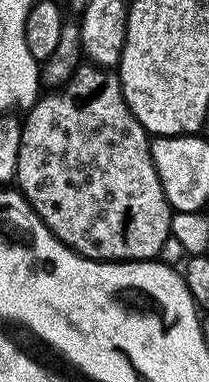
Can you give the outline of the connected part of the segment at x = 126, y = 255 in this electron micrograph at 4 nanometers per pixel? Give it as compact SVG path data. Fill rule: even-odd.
M82 66L69 80L64 91L57 90L45 94L38 99L36 106L28 109L21 126L21 145L19 146L19 162L17 163L16 187L22 196L39 214L39 218L51 230L51 234L59 242L63 242L72 252L77 252L85 260L104 260L106 264L132 264L139 260L157 260L160 252L171 244L172 224L175 211L168 204L159 174L156 172L152 158L151 137L145 127L135 118L135 114L127 106L120 75L100 67Z

